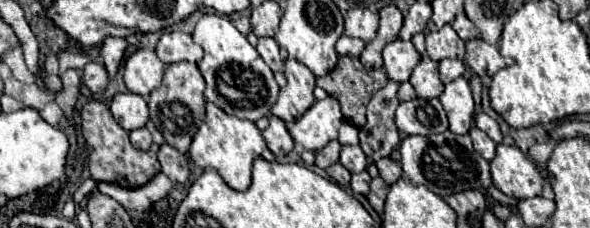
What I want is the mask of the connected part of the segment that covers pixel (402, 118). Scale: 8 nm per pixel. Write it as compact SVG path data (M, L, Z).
M413 99L413 101L407 101L407 103L401 103L395 111L395 125L401 133L405 135L429 135L429 133L439 133L439 131L433 131L429 127L425 127L419 119L417 119L417 109L421 107L421 103L427 103L425 99Z

